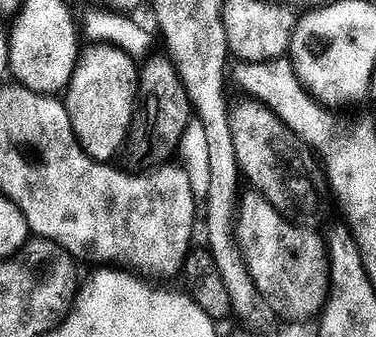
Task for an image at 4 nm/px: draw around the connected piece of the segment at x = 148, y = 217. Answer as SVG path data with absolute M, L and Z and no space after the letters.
M70 143L70 147L57 147L58 155L62 155L62 159L58 159L58 163L62 163L62 167L57 167L57 171L43 170L41 182L50 188L50 192L54 195L70 195L70 199L45 199L42 196L41 190L37 195L34 195L34 199L22 199L21 205L18 207L24 213L24 217L30 225L31 232L37 238L47 239L52 241L56 245L60 245L69 255L74 256L79 261L85 261L87 259L90 263L102 263L98 265L104 265L106 261L114 261L122 257L133 259L134 263L138 267L147 267L150 271L155 271L158 275L174 275L183 270L186 256L191 250L191 239L193 237L194 224L200 219L198 214L198 202L200 202L199 196L195 194L194 185L189 180L189 175L184 173L184 169L181 165L162 165L157 169L150 169L147 175L129 175L126 171L117 171L117 166L109 163L97 163L90 155L86 154L81 143Z

